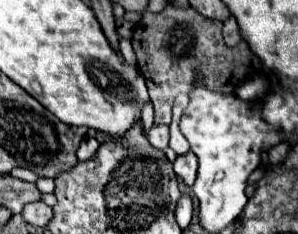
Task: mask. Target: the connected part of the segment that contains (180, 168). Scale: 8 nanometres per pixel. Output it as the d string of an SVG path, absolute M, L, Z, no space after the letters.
M193 152L177 156L173 162L173 170L179 178L185 180L187 186L191 186L195 182L195 176L197 176L197 156Z

